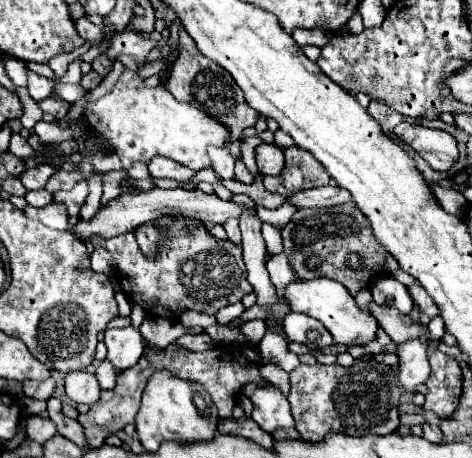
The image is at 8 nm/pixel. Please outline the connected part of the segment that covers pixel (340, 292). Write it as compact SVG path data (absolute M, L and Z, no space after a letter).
M311 279L311 281L291 283L287 287L285 299L289 301L293 311L305 313L305 315L315 315L317 321L321 321L325 325L325 329L333 335L333 339L341 341L341 343L357 343L357 345L371 343L379 329L377 319L367 309L357 307L357 303L349 295L349 291L341 283L335 283L333 279Z

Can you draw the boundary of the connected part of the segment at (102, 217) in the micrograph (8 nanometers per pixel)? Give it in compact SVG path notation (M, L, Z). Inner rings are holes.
M181 187L177 189L151 189L147 193L135 193L135 195L119 195L117 199L111 199L105 207L101 207L89 221L79 219L77 225L73 227L73 235L79 237L79 241L89 241L93 235L99 237L115 237L127 231L133 231L133 227L139 227L143 223L149 223L153 219L159 219L163 215L175 215L175 217L187 217L187 219L197 219L205 225L215 225L215 223L225 223L231 217L241 215L241 205L223 201L217 195L203 193L199 189L195 191L185 191Z

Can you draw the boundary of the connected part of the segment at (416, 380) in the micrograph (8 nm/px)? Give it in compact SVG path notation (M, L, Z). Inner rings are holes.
M411 339L411 343L397 345L399 357L399 383L407 391L415 391L419 383L425 383L429 377L427 361L427 339Z

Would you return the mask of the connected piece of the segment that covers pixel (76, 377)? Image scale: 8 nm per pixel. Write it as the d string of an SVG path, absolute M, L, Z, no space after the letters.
M75 371L65 377L65 391L67 397L75 403L87 403L93 405L99 401L99 383L93 373L89 371Z

